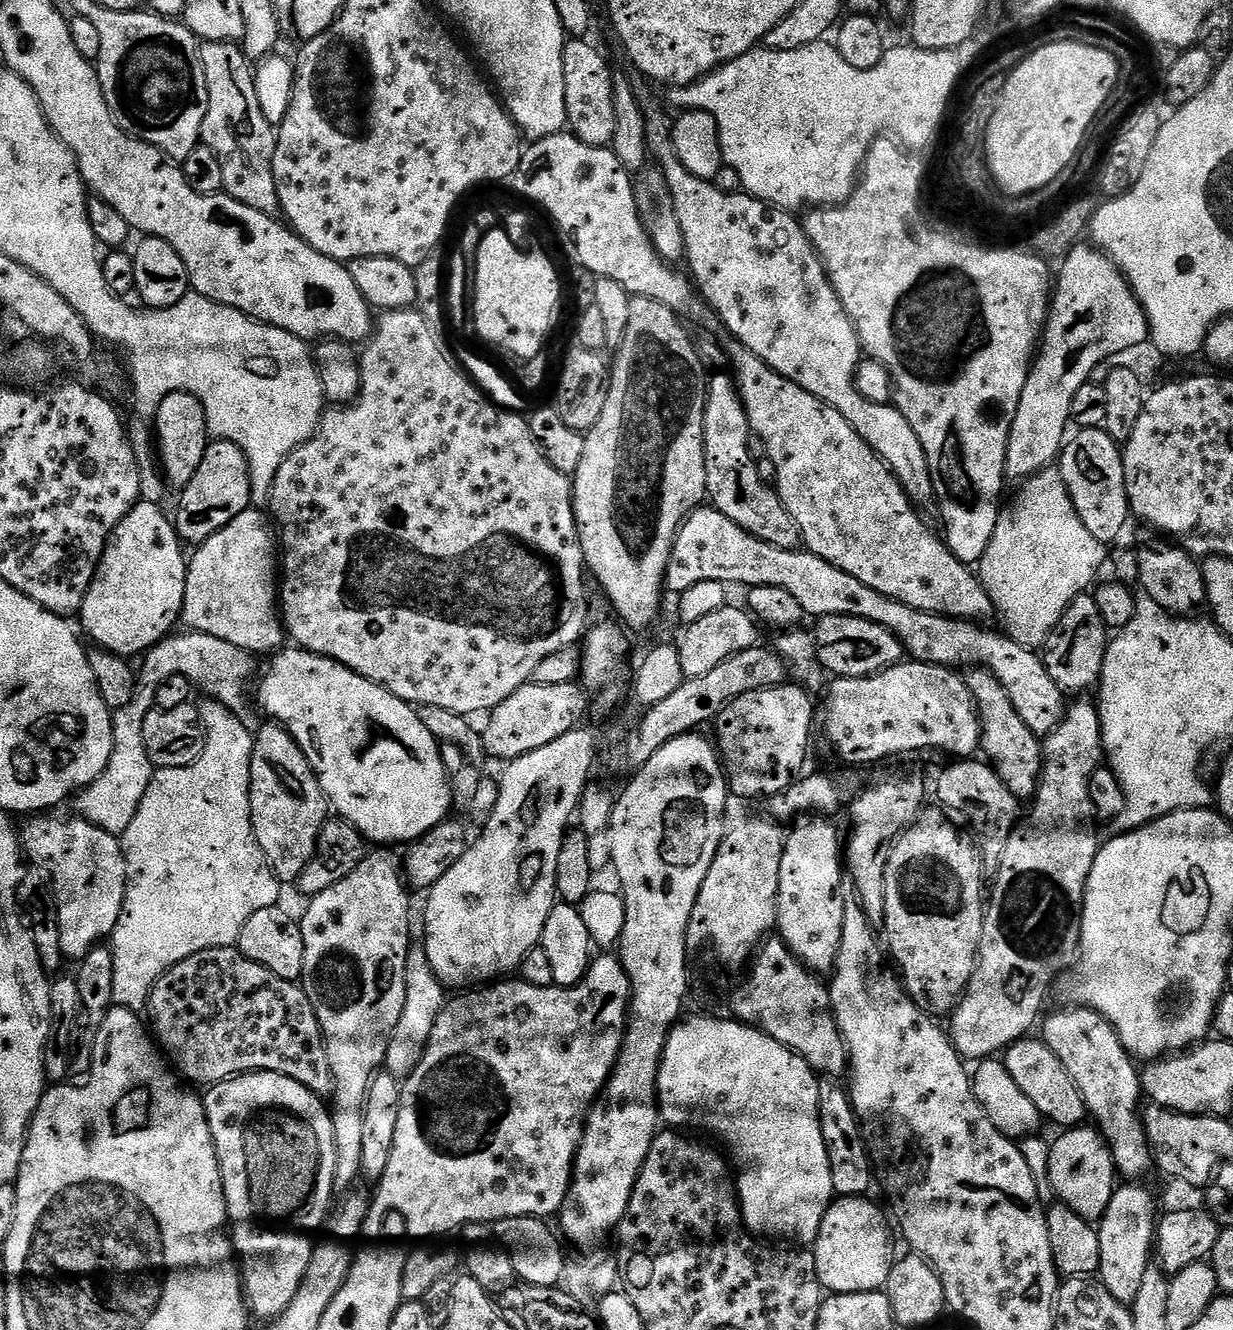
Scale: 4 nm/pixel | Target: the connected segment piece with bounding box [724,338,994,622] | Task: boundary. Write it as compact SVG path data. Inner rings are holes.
M735 338L725 341L724 348L732 363L730 375L736 382L748 427L755 439L757 436L764 443L768 451L765 452L766 458L776 468L775 490L780 495L782 506L786 506L790 518L794 518L798 526L803 547L830 562L830 566L846 570L846 574L858 578L858 582L866 582L866 586L878 590L878 594L886 594L914 610L957 620L975 618L980 622L993 615L992 599L980 583L979 575L969 565L954 558L943 539L928 529L927 522L920 517L923 515L902 490L898 478L894 478L878 454L874 454L871 446L856 433L854 426L850 426L838 410L823 404L814 394L802 390L802 386L778 374Z

